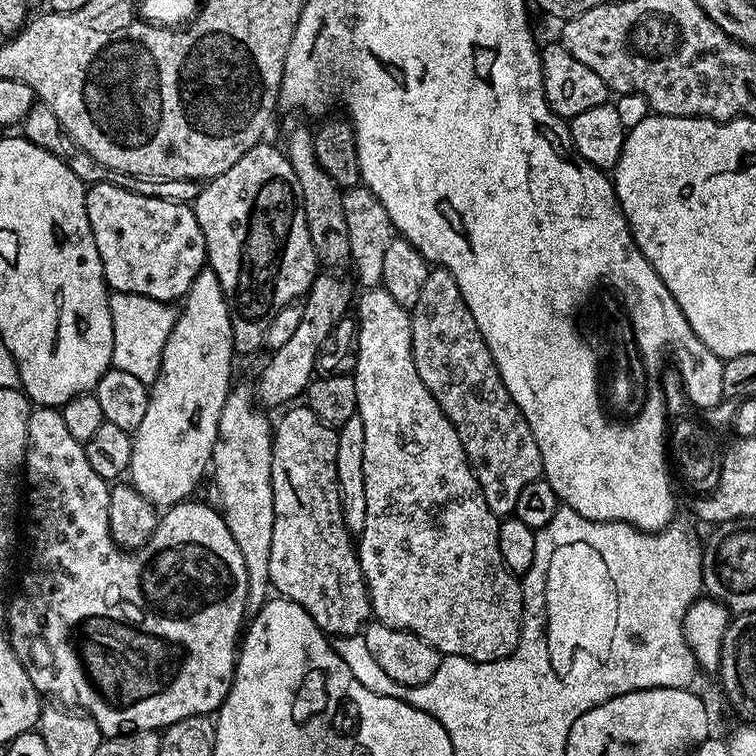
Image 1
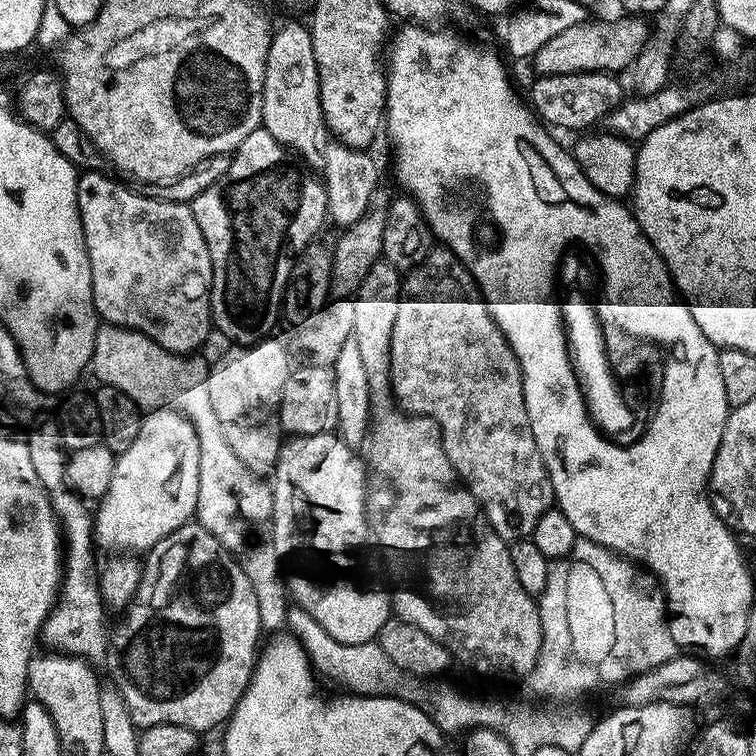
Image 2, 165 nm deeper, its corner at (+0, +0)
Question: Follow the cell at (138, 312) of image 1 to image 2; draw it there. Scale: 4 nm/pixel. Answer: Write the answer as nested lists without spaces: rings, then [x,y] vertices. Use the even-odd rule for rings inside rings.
[[[101,323],[96,329],[90,372],[100,379],[99,383],[103,386],[114,386],[114,390],[122,390],[122,394],[126,394],[126,398],[133,400],[142,410],[172,408],[186,416],[198,434],[198,468],[212,468],[224,474],[228,514],[244,514],[244,538],[252,540],[248,546],[250,554],[246,550],[246,558],[266,558],[268,562],[264,578],[256,578],[254,598],[258,598],[261,629],[265,633],[276,634],[285,627],[288,619],[290,593],[282,575],[282,568],[274,568],[274,560],[281,560],[276,548],[270,548],[268,544],[258,544],[260,538],[266,536],[266,520],[272,520],[272,489],[267,479],[254,475],[239,460],[238,454],[230,450],[230,442],[226,442],[226,434],[222,434],[218,414],[214,414],[214,405],[210,402],[209,367],[209,361],[204,361],[200,354],[189,358],[184,354],[167,352],[162,346],[158,346],[158,342],[132,328]]]

